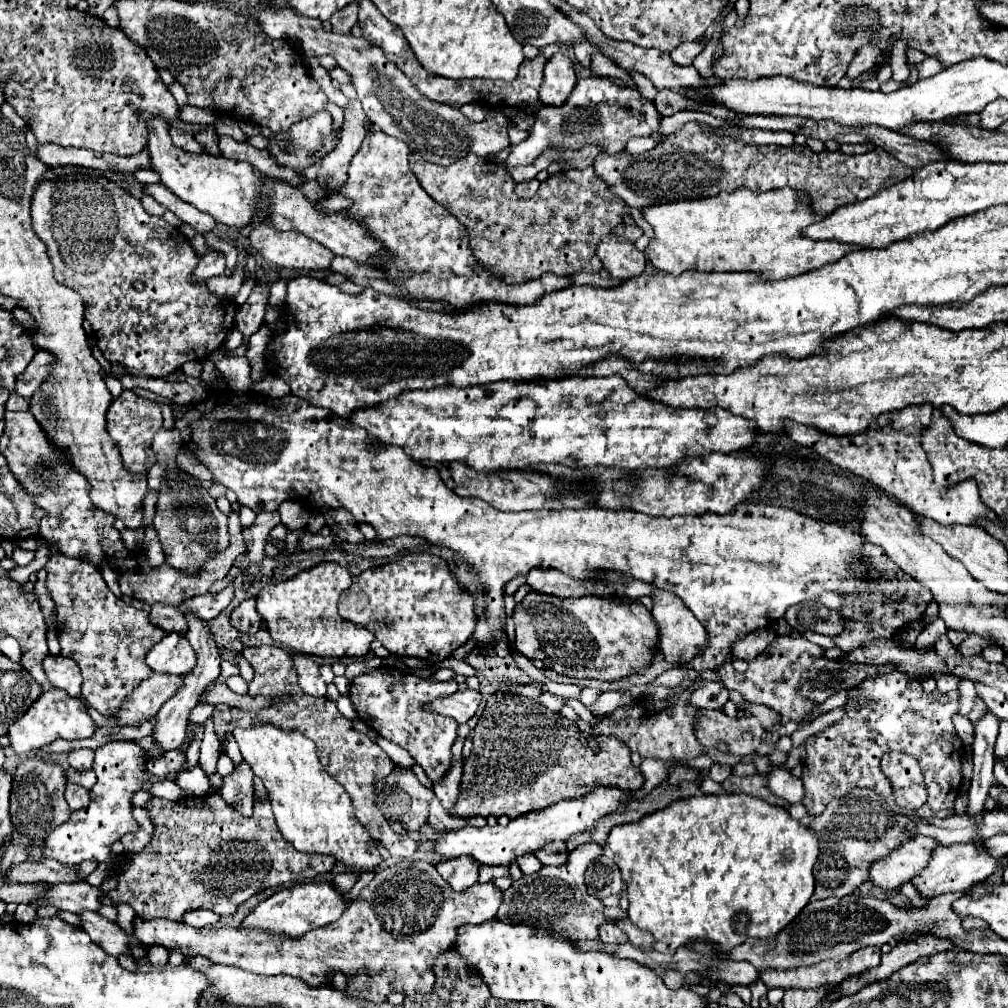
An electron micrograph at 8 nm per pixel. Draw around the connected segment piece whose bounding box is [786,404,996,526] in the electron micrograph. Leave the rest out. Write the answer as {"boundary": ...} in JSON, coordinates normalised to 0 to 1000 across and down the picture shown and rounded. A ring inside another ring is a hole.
{"boundary":[[[923,401],[901,403],[898,408],[898,419],[903,419],[899,424],[890,425],[893,428],[884,428],[881,432],[871,424],[867,418],[862,427],[848,433],[819,433],[812,429],[811,425],[780,417],[780,432],[789,440],[810,446],[815,454],[821,454],[825,460],[843,466],[845,470],[859,474],[861,478],[869,480],[897,502],[901,502],[907,510],[925,514],[931,520],[944,522],[944,520],[970,520],[974,514],[988,518],[988,510],[982,508],[970,490],[970,482],[966,476],[956,476],[948,482],[931,486],[925,474],[925,460],[915,444],[915,427],[923,422],[926,404]],[[784,419],[784,421],[782,421]],[[976,508],[976,512],[974,512]]]}

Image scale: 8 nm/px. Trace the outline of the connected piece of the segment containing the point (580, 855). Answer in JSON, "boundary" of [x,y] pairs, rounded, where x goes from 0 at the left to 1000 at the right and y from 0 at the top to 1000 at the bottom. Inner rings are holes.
{"boundary":[[[583,835],[573,839],[573,843],[565,845],[565,853],[562,859],[540,859],[536,865],[528,869],[518,869],[510,873],[508,879],[500,885],[500,895],[492,907],[494,913],[506,917],[524,917],[534,921],[550,921],[567,933],[593,933],[595,919],[599,915],[613,917],[613,913],[599,909],[599,897],[581,885],[579,865],[581,859],[595,851],[599,841],[591,835]]]}

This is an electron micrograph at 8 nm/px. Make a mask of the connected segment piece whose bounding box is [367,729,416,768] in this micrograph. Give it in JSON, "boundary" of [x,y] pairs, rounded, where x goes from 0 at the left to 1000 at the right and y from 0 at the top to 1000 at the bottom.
{"boundary":[[[366,723],[364,726],[366,732],[372,732],[373,737],[383,746],[385,751],[391,756],[393,760],[407,762],[413,758],[412,754],[407,748],[390,736],[387,736],[377,731],[373,726]]]}

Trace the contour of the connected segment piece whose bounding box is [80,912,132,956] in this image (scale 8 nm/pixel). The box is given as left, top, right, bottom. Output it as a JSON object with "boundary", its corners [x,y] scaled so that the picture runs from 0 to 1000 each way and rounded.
{"boundary":[[[81,905],[81,921],[89,927],[91,935],[97,937],[103,944],[111,948],[131,948],[129,946],[129,937],[127,937],[127,927],[115,917],[99,909],[97,905]]]}

